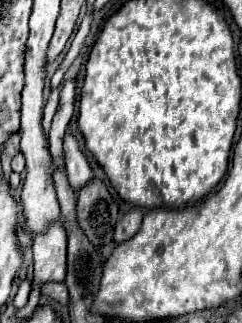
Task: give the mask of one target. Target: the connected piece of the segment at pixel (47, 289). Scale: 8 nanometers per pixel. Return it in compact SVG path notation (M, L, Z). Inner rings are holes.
M48 282L48 284L42 284L42 290L40 294L60 302L60 304L68 304L68 288L64 282Z

